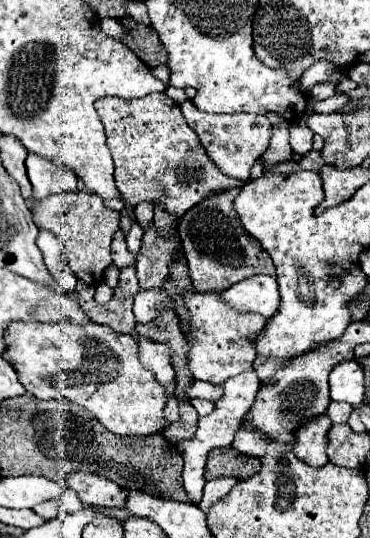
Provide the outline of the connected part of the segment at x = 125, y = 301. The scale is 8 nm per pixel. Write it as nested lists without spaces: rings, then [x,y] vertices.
[[[134,265],[120,269],[118,287],[114,289],[114,297],[106,305],[98,305],[96,301],[82,303],[84,313],[100,325],[108,325],[118,333],[134,333],[134,313],[132,313],[132,299],[140,291],[136,269]]]

